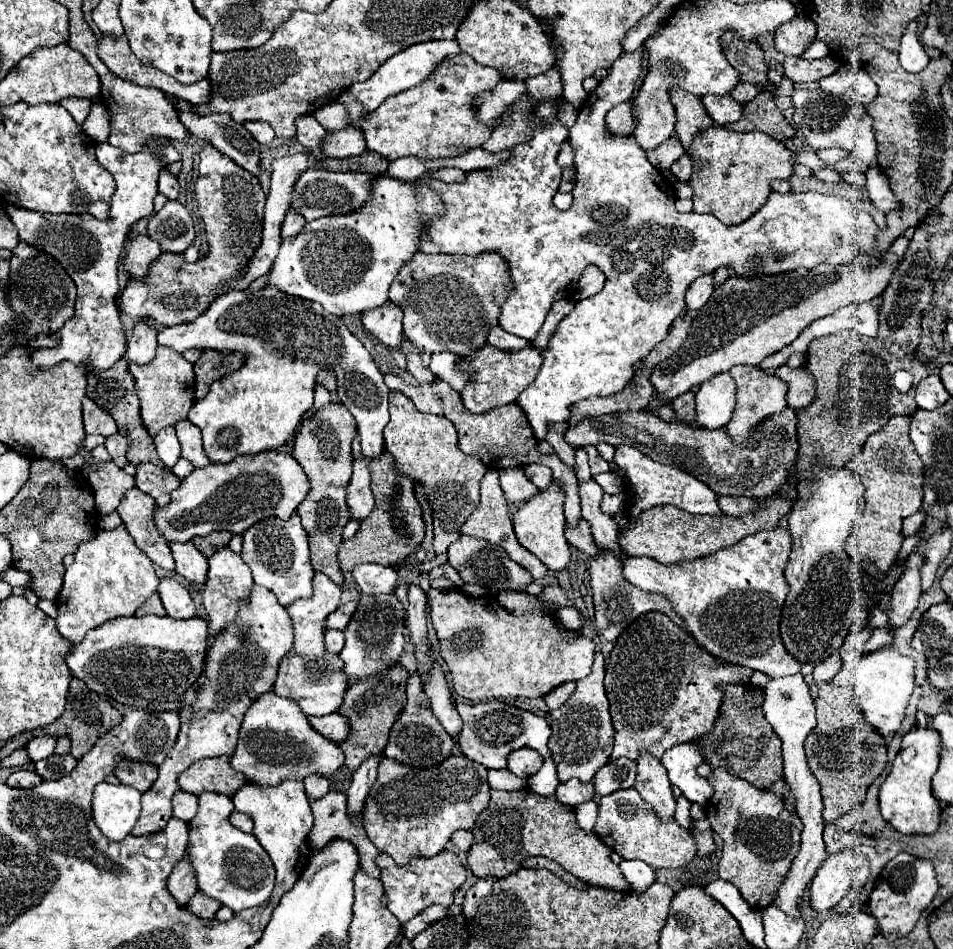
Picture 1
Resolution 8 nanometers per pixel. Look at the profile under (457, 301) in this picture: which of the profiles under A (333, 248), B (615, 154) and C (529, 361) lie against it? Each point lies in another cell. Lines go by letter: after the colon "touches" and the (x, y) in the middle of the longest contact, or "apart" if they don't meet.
A: touches (397, 273)
B: touches (476, 256)
C: touches (474, 350)

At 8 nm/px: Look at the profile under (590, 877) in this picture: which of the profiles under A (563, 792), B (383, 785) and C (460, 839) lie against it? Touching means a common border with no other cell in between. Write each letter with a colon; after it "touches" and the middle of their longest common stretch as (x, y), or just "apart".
A: touches (562, 803)
B: touches (481, 811)
C: touches (471, 841)

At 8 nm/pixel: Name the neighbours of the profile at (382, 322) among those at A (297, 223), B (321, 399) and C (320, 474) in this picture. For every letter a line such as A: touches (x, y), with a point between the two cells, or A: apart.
A: apart
B: apart
C: apart

